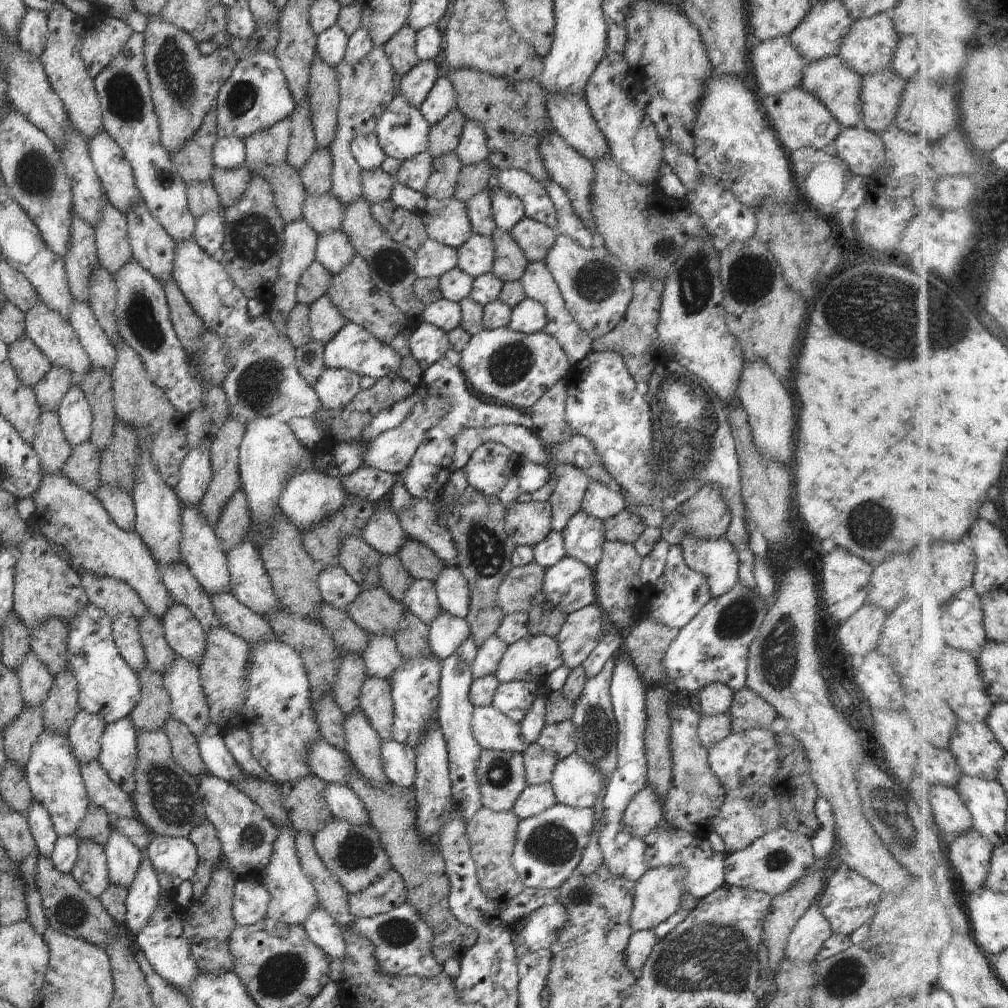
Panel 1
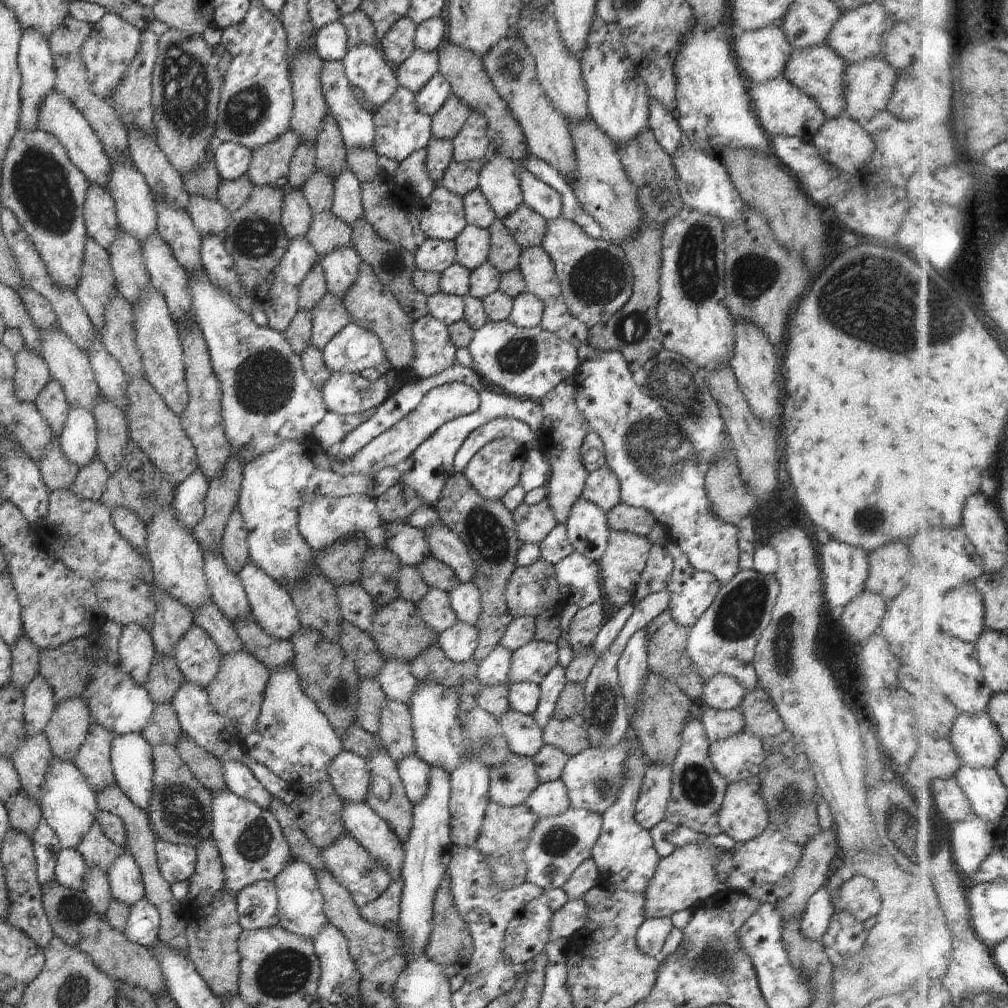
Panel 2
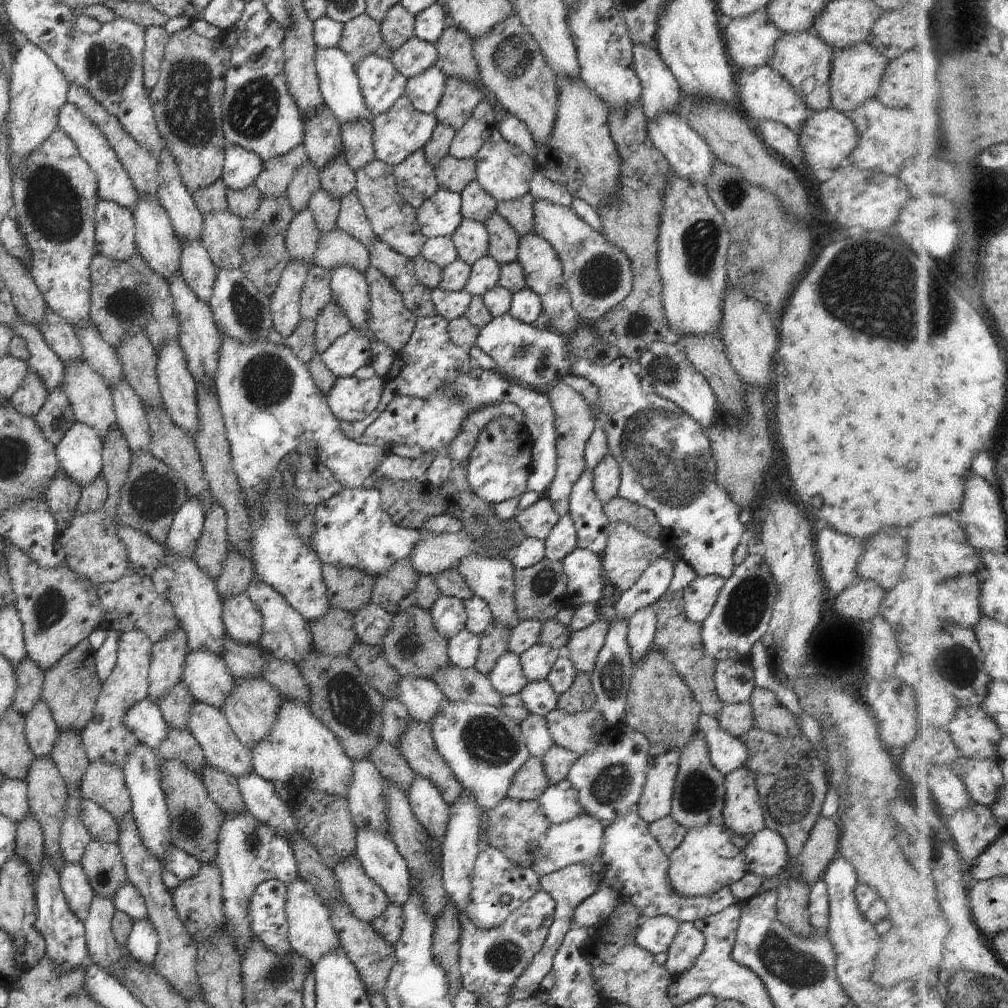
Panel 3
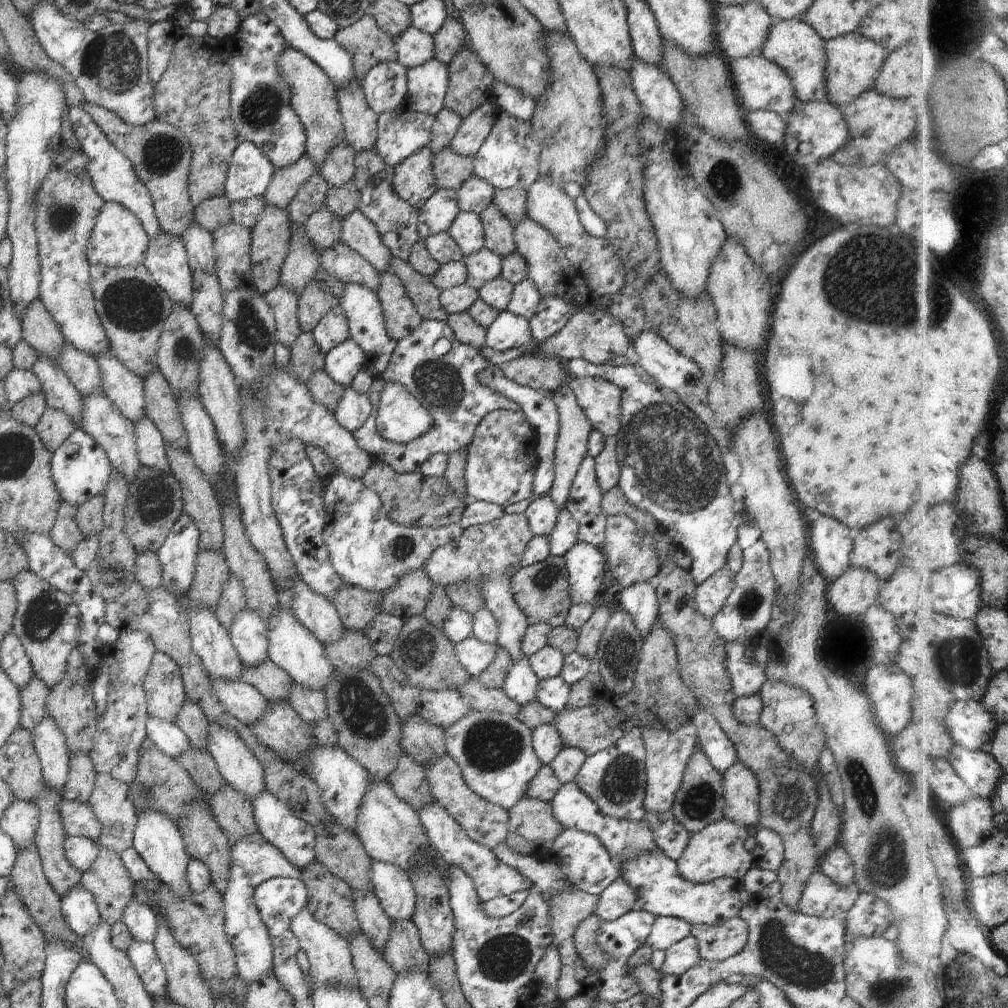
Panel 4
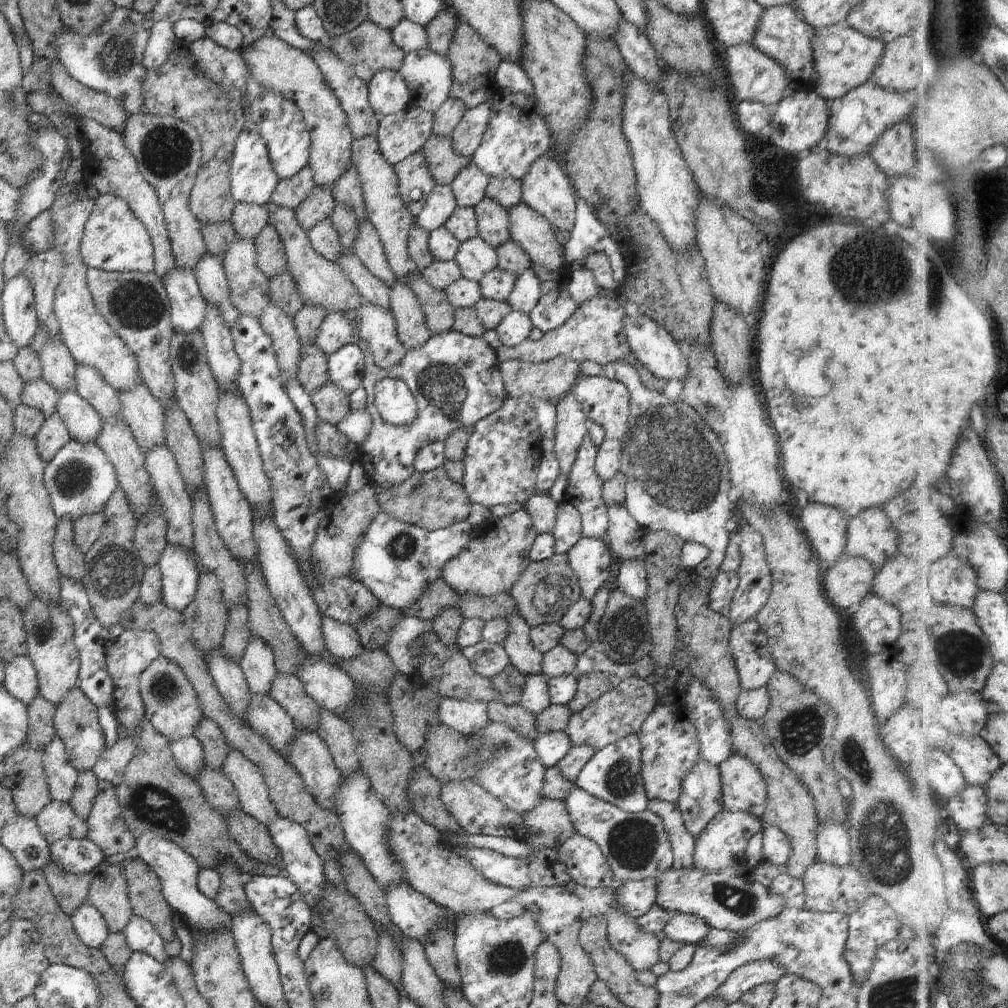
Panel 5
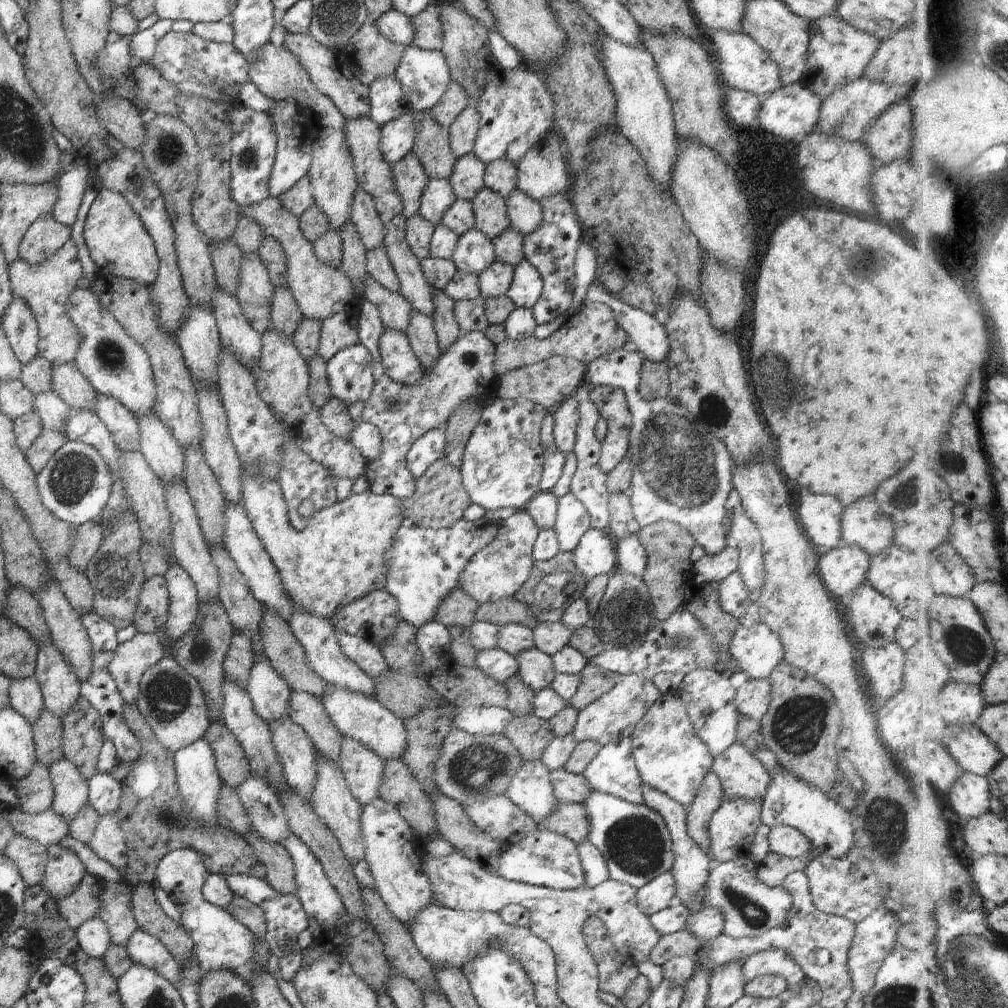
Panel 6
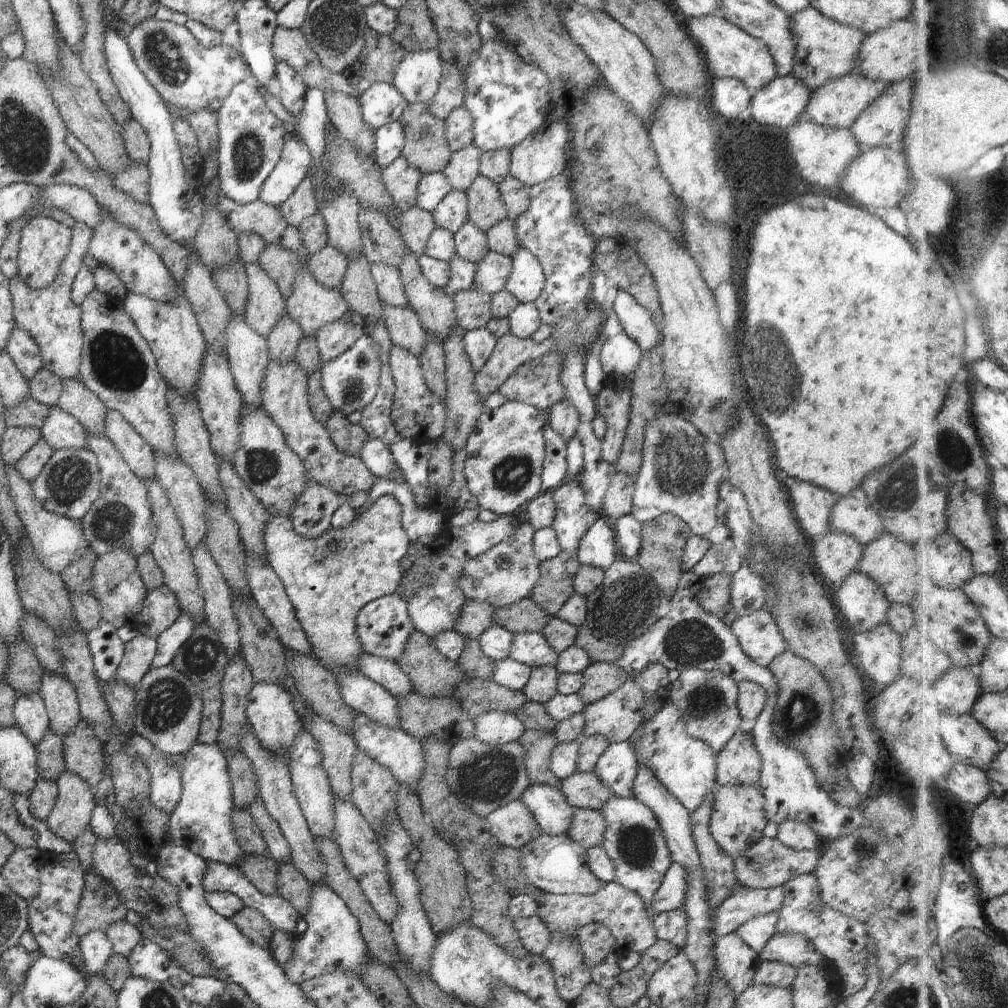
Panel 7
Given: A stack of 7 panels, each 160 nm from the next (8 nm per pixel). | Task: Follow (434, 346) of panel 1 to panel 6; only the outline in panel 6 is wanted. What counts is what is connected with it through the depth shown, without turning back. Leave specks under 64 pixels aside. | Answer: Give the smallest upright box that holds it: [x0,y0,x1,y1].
[356,299,499,500]

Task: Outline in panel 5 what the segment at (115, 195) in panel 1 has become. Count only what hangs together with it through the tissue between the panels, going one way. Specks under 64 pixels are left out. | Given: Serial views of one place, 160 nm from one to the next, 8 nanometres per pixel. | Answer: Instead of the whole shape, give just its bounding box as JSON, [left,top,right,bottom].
[163,267,207,334]

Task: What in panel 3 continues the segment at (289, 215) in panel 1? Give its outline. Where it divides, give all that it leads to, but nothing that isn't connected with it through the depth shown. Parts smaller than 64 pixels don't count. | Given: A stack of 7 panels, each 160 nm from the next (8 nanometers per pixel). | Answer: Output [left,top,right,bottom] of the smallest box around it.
[285,209,319,265]

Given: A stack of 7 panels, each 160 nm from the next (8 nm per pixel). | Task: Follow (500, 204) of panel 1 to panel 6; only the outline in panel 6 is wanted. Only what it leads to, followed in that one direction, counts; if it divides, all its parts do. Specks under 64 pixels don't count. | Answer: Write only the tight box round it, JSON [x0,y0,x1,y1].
[473,64,555,165]

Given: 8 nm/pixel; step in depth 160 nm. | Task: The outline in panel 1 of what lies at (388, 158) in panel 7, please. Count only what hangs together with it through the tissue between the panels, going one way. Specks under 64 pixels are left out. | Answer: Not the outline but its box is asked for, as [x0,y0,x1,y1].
[373,95,430,161]

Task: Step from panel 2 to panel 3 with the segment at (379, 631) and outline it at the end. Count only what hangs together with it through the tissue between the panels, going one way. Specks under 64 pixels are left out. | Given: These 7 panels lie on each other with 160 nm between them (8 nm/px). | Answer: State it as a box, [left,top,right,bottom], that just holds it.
[380,606,450,679]

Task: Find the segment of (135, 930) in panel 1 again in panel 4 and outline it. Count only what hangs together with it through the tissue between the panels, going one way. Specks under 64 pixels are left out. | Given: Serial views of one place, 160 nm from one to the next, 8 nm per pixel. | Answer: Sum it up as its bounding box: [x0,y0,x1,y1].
[125,940,168,998]

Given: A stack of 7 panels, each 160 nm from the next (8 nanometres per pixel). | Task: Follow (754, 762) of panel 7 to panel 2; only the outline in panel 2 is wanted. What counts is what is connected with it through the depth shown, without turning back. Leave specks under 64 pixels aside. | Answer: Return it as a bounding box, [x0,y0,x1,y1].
[719,775,772,844]

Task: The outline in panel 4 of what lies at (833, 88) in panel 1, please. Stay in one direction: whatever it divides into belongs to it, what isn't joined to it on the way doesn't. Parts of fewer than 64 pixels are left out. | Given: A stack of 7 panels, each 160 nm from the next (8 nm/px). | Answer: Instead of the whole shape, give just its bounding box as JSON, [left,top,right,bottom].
[760,19,827,102]

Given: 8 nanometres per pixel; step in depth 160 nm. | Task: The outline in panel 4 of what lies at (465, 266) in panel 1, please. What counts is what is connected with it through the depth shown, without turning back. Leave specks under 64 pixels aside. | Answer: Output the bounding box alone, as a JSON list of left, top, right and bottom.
[447,211,485,257]

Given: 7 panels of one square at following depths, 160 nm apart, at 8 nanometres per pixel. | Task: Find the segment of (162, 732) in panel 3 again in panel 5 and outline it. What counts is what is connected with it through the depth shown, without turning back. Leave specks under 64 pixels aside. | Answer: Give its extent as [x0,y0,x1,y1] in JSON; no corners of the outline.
[169,736,205,780]

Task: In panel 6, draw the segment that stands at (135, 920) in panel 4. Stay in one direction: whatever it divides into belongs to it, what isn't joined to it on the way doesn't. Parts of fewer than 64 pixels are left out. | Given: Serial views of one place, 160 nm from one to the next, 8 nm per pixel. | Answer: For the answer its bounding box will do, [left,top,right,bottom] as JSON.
[125,928,180,987]

